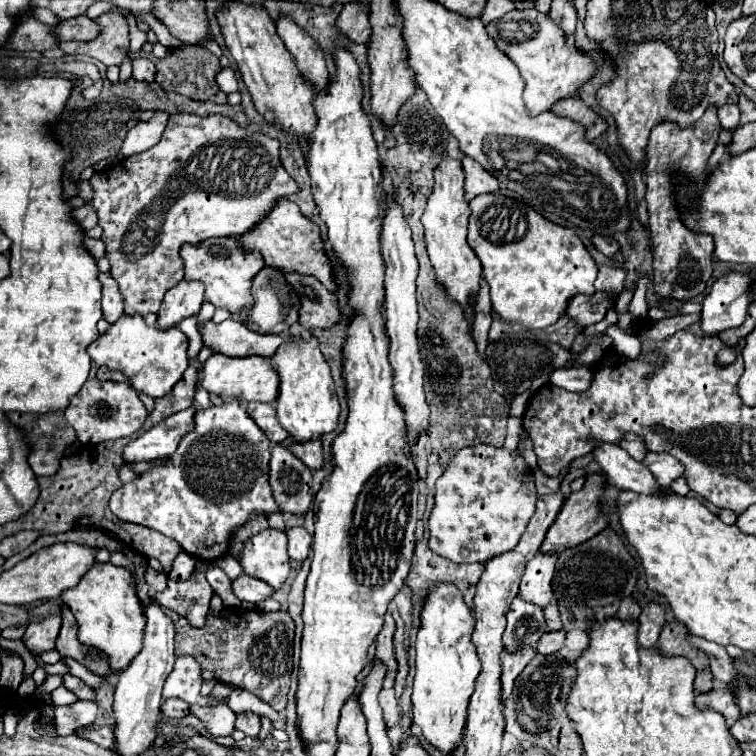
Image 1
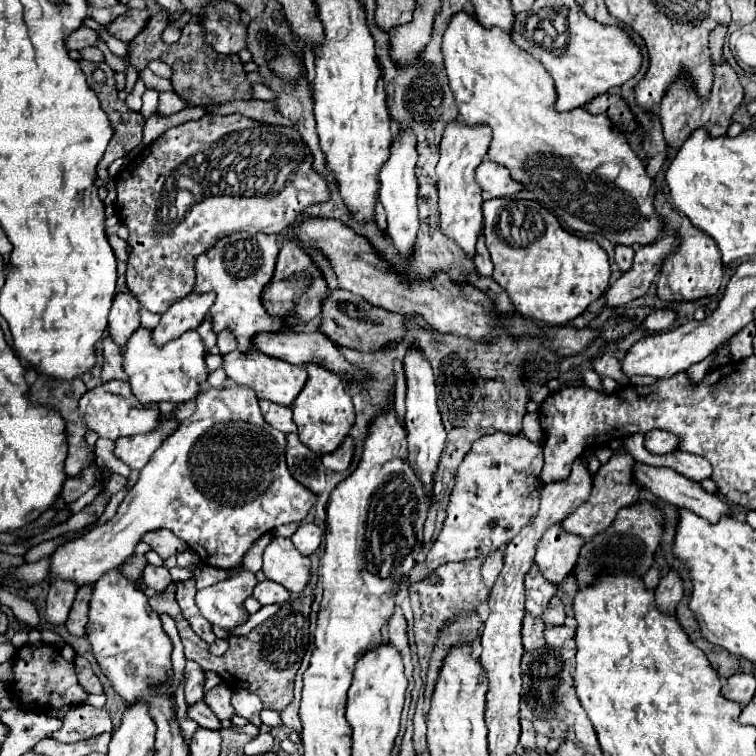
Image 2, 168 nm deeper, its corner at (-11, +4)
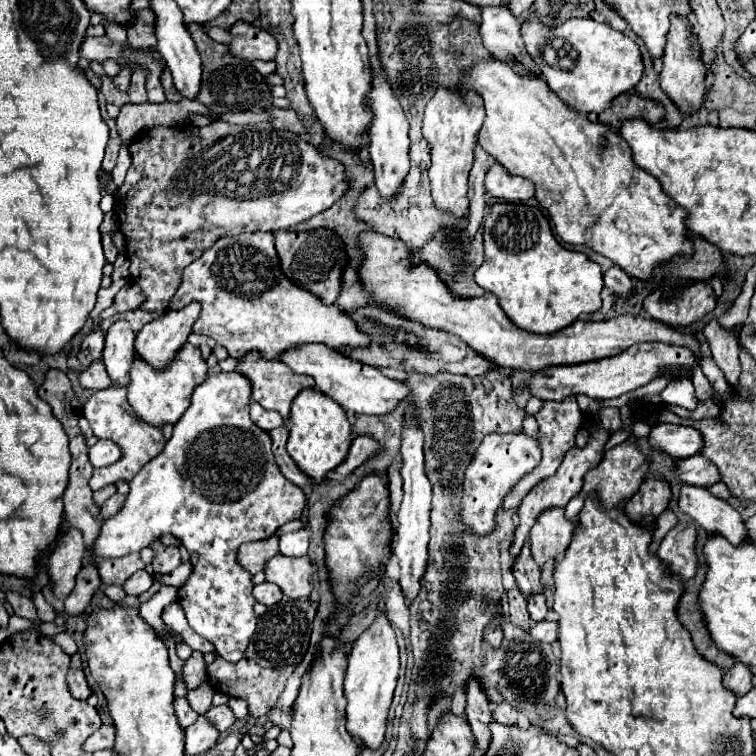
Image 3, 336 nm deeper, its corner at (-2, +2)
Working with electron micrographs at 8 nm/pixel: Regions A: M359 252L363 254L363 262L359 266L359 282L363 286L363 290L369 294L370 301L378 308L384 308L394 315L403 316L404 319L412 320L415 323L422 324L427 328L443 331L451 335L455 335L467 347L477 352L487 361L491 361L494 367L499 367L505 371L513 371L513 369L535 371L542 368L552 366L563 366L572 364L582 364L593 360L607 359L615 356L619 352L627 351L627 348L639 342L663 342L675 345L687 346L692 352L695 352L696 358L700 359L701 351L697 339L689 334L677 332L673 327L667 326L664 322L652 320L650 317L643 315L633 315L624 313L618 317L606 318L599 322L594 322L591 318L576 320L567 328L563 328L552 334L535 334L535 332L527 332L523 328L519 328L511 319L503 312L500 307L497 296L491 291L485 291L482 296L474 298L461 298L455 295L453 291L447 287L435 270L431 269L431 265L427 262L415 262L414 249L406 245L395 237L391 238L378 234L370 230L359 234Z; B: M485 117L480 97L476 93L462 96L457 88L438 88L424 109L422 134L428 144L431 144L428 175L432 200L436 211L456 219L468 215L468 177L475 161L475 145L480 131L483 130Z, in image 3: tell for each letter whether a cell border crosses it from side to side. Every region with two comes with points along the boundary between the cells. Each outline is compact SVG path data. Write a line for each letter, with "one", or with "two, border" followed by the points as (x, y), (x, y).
A: one
B: one

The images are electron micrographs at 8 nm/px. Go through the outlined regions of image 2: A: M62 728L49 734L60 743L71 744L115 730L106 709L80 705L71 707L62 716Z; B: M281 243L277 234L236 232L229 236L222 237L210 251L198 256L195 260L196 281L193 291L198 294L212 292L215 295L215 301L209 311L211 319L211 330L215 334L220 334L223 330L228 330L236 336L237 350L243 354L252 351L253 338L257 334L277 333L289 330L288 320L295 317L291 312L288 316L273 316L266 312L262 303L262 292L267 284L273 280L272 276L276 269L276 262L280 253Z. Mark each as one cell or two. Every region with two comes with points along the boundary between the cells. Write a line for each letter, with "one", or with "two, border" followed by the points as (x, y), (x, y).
A: one
B: one

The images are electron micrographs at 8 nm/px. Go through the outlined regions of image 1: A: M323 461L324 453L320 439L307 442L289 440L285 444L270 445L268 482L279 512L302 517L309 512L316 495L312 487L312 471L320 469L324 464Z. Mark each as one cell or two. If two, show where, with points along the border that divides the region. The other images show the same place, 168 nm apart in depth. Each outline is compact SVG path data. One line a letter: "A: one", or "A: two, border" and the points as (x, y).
A: two, border (285, 444), (288, 449), (312, 470)

